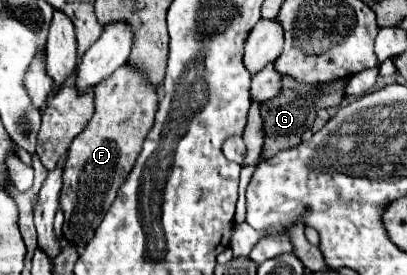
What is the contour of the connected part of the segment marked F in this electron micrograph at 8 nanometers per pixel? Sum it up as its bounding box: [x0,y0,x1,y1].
[59,65,159,253]

